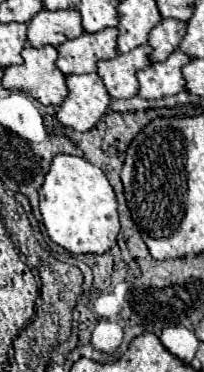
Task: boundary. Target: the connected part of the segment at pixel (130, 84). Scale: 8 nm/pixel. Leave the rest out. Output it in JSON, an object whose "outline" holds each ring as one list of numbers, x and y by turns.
{"outline":[[140,45,130,53,122,53,114,59,98,61,98,75,102,77,112,99,128,99,138,93,136,73,150,67,150,45]]}

